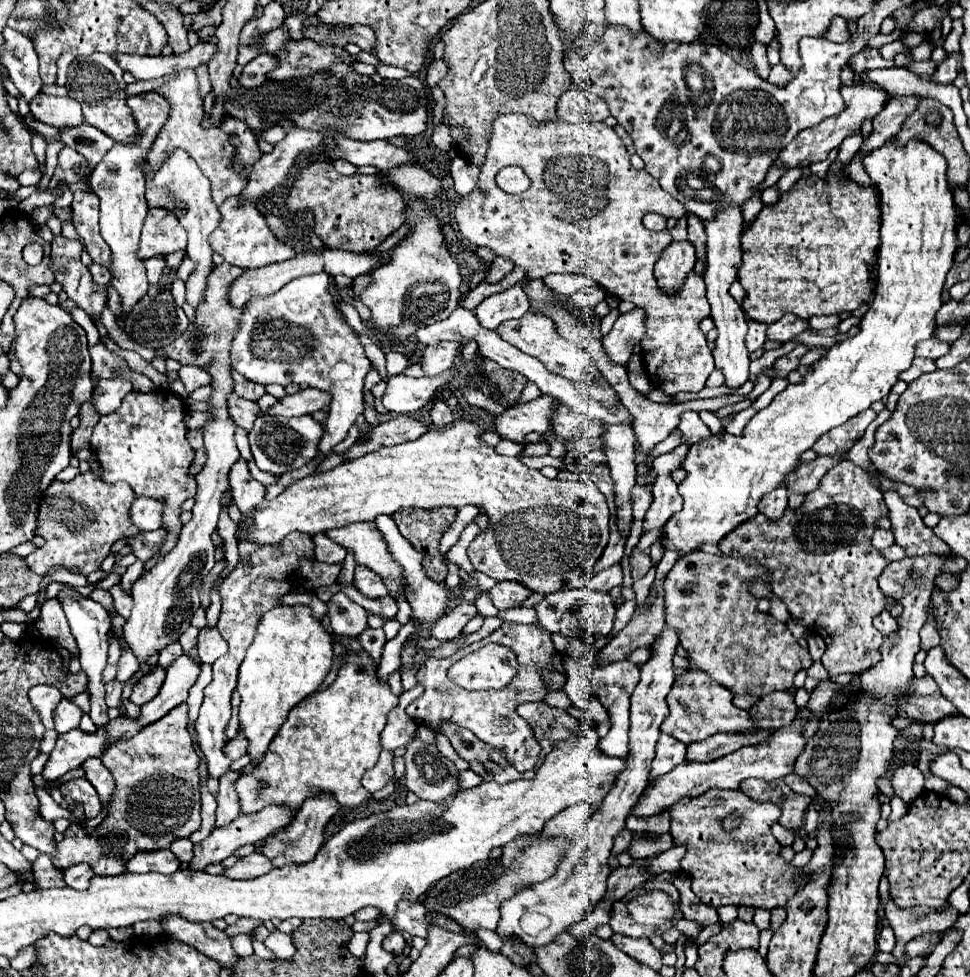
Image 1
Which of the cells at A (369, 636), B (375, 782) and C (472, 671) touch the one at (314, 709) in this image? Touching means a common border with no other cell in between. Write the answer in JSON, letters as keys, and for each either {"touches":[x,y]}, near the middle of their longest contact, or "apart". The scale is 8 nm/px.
{"A":{"touches":[370,656]},"B":{"touches":[365,772]},"C":"apart"}

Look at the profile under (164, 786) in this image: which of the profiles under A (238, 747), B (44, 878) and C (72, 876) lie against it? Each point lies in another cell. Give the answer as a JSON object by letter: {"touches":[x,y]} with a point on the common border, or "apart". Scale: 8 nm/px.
{"A":"apart","B":{"touches":[56,866]},"C":{"touches":[81,863]}}

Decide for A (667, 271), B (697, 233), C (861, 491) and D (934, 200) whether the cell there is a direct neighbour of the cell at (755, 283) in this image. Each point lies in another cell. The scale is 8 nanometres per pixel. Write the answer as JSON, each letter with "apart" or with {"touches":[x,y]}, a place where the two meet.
{"A":"apart","B":"apart","C":"apart","D":{"touches":[879,229]}}

